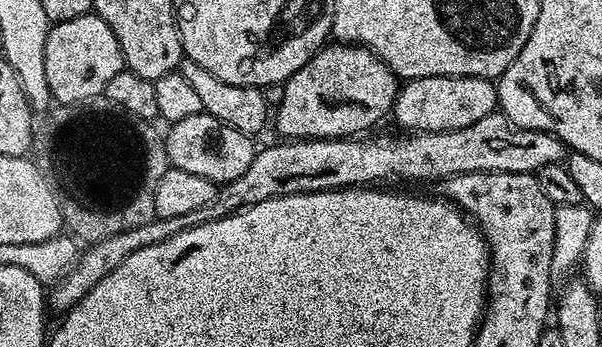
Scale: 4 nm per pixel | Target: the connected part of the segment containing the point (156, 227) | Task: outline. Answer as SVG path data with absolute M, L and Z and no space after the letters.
M502 111L490 112L481 122L473 122L473 126L465 126L448 132L411 132L410 134L399 134L394 140L391 136L381 136L373 140L371 138L332 138L329 140L317 140L308 138L306 140L291 140L290 142L279 142L283 144L271 144L268 148L260 147L255 153L253 162L249 162L249 170L241 174L241 178L233 178L233 182L222 185L216 191L213 202L206 206L200 206L192 210L190 214L181 214L181 218L154 219L147 225L137 226L135 229L125 229L113 237L105 238L97 244L84 247L78 253L78 259L70 269L59 280L50 285L49 304L59 314L65 314L105 274L109 274L112 268L116 268L129 254L133 254L138 248L153 246L157 242L165 242L173 234L181 230L189 230L193 226L205 226L205 222L217 222L226 216L232 216L234 212L240 212L242 208L252 208L257 202L269 202L269 198L288 196L298 192L326 192L329 188L353 188L356 186L375 186L378 180L387 180L390 176L397 176L403 180L439 180L444 181L448 176L460 176L466 172L530 172L538 173L539 169L550 164L558 164L568 155L569 149L562 140L558 140L552 132L542 132L536 128L526 128L522 122L513 121Z

